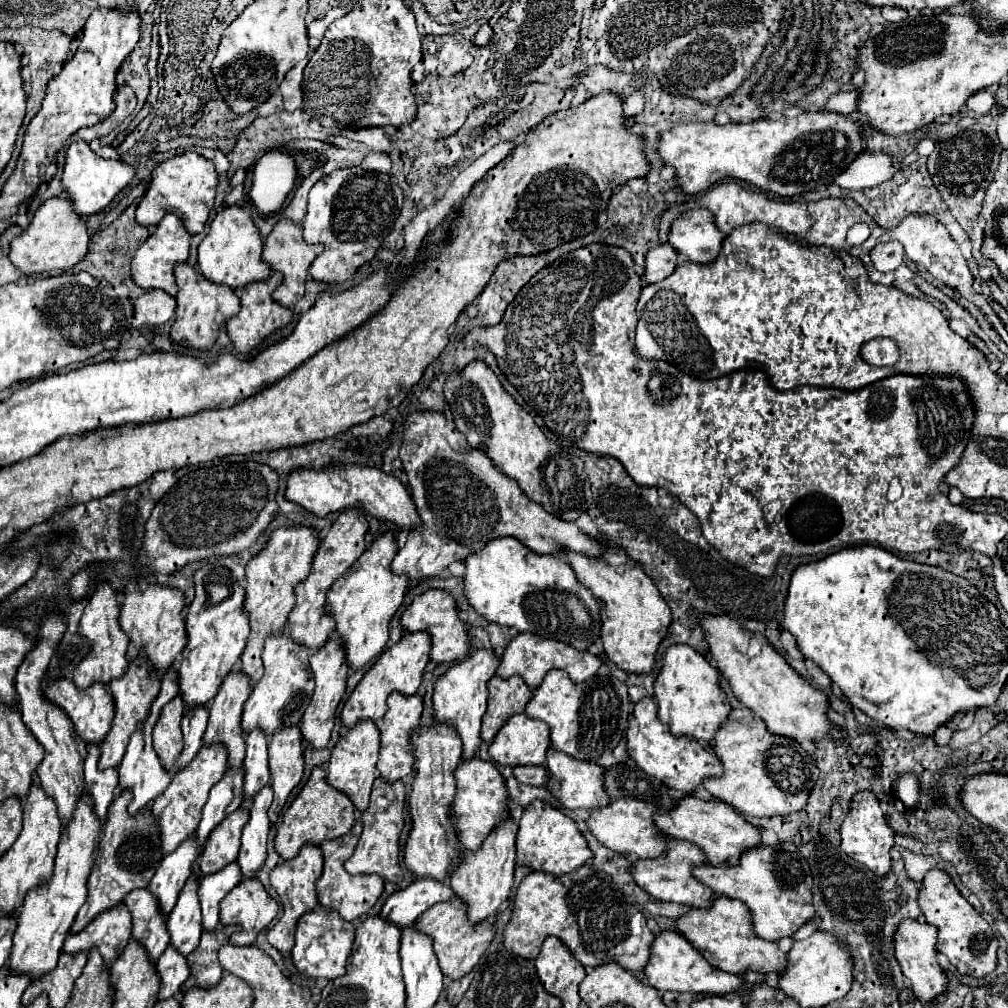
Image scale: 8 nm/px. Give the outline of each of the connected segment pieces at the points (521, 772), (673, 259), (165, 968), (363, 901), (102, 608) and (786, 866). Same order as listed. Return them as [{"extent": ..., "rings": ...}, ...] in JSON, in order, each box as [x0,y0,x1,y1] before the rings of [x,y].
[{"extent":[513,767,547,787],"rings":[[[513,767],[513,775],[519,783],[536,787],[545,786],[547,783],[547,770],[545,767]]]},{"extent":[641,245,679,285],"rings":[[[659,245],[645,255],[645,273],[641,275],[641,285],[657,283],[665,279],[675,265],[679,263],[679,257],[671,245]]]},{"extent":[155,947,189,1001],"rings":[[[173,947],[165,949],[165,953],[159,957],[155,967],[157,967],[157,975],[161,979],[161,989],[157,993],[159,1001],[173,997],[189,977],[187,959],[183,955],[179,955]]]},{"extent":[317,821,383,921],"rings":[[[357,821],[355,827],[347,835],[321,843],[321,849],[323,849],[323,855],[325,855],[325,867],[323,867],[321,879],[317,881],[317,897],[319,897],[321,905],[339,911],[339,915],[345,921],[355,921],[361,915],[365,915],[375,905],[379,895],[383,893],[383,879],[381,877],[377,877],[377,875],[349,875],[343,867],[345,861],[355,851],[359,835],[361,835],[361,823]]]},{"extent":[73,583,129,691],"rings":[[[101,583],[97,587],[97,591],[91,595],[91,599],[89,599],[85,611],[83,611],[81,623],[79,623],[79,633],[93,643],[93,649],[73,671],[73,683],[75,683],[77,689],[83,691],[83,689],[91,687],[93,683],[109,685],[113,679],[125,675],[125,669],[129,665],[127,659],[125,659],[129,639],[127,639],[125,631],[121,631],[121,625],[119,625],[117,595],[107,583]]]},{"extent":[693,841,815,941],"rings":[[[783,841],[775,847],[759,845],[759,849],[747,849],[741,853],[737,865],[693,867],[693,877],[705,883],[715,895],[743,901],[749,907],[755,935],[769,941],[793,935],[805,921],[815,915],[809,863],[791,841]]]}]

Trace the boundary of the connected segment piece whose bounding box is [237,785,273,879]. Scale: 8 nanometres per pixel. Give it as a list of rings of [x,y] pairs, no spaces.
[[[269,785],[265,789],[261,789],[253,799],[253,807],[249,813],[251,817],[243,829],[241,851],[237,857],[243,879],[255,877],[255,873],[263,867],[263,863],[267,859],[267,849],[265,849],[267,835],[269,835],[267,809],[271,807],[271,801],[273,801],[273,791]]]

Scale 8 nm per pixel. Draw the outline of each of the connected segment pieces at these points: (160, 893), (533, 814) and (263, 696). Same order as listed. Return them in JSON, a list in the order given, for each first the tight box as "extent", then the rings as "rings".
[{"extent":[147,835,199,915],"rings":[[[193,835],[183,845],[179,845],[171,855],[167,855],[157,867],[147,889],[157,897],[157,903],[163,915],[169,915],[173,911],[173,905],[181,889],[191,877],[191,863],[195,861],[197,855],[199,851],[197,851],[195,835]]]},{"extent":[517,801,593,875],"rings":[[[535,801],[523,809],[519,831],[517,831],[517,863],[529,867],[531,871],[543,871],[551,875],[571,873],[593,859],[593,851],[587,847],[585,837],[577,829],[575,821],[561,813],[559,809]]]},{"extent":[241,635,315,735],"rings":[[[289,635],[269,637],[265,641],[263,665],[265,665],[265,675],[261,677],[261,681],[257,681],[253,685],[253,691],[251,691],[249,699],[245,701],[243,719],[241,719],[243,733],[261,729],[267,735],[273,735],[279,729],[297,725],[313,695],[315,685],[313,685],[313,677],[309,673],[307,649],[305,647],[301,649],[301,645],[293,643]]]}]

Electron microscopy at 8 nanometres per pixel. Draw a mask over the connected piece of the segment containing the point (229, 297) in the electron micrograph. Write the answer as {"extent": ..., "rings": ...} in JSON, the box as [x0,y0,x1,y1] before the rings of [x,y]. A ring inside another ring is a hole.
{"extent":[171,263,239,349],"rings":[[[177,263],[175,265],[175,279],[179,285],[177,293],[177,311],[175,311],[175,323],[171,327],[171,339],[181,345],[197,347],[197,349],[211,349],[217,341],[219,329],[225,325],[229,317],[233,317],[239,311],[239,297],[233,289],[225,289],[225,285],[217,285],[207,281],[197,269],[189,263]]]}

